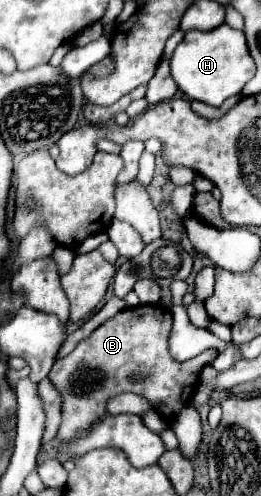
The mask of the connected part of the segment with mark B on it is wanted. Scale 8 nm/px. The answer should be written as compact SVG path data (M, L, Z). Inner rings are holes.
M159 305L123 309L97 327L87 339L79 341L67 357L55 361L49 381L61 395L63 421L57 433L59 441L67 443L89 431L93 423L107 413L107 401L127 391L145 397L165 419L173 419L191 401L201 369L217 357L217 351L207 349L189 361L175 361L169 355L171 323L171 311ZM131 375L139 381L131 381Z

